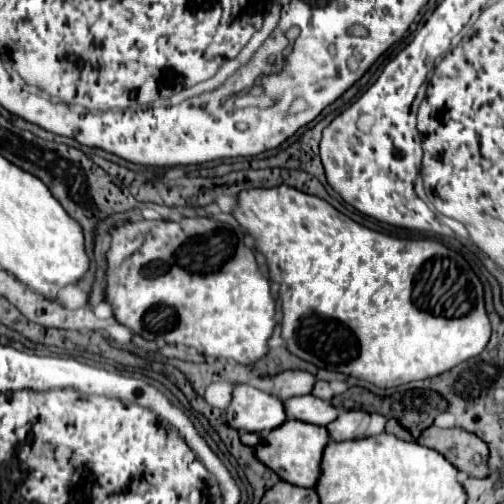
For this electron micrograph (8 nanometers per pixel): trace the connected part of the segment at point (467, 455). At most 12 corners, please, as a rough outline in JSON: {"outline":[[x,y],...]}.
{"outline":[[431,426],[415,442],[473,478],[491,474],[489,448],[463,428]]}

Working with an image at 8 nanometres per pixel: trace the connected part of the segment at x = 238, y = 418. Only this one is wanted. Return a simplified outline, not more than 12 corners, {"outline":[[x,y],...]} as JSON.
{"outline":[[251,384],[235,386],[227,422],[267,434],[285,404]]}

